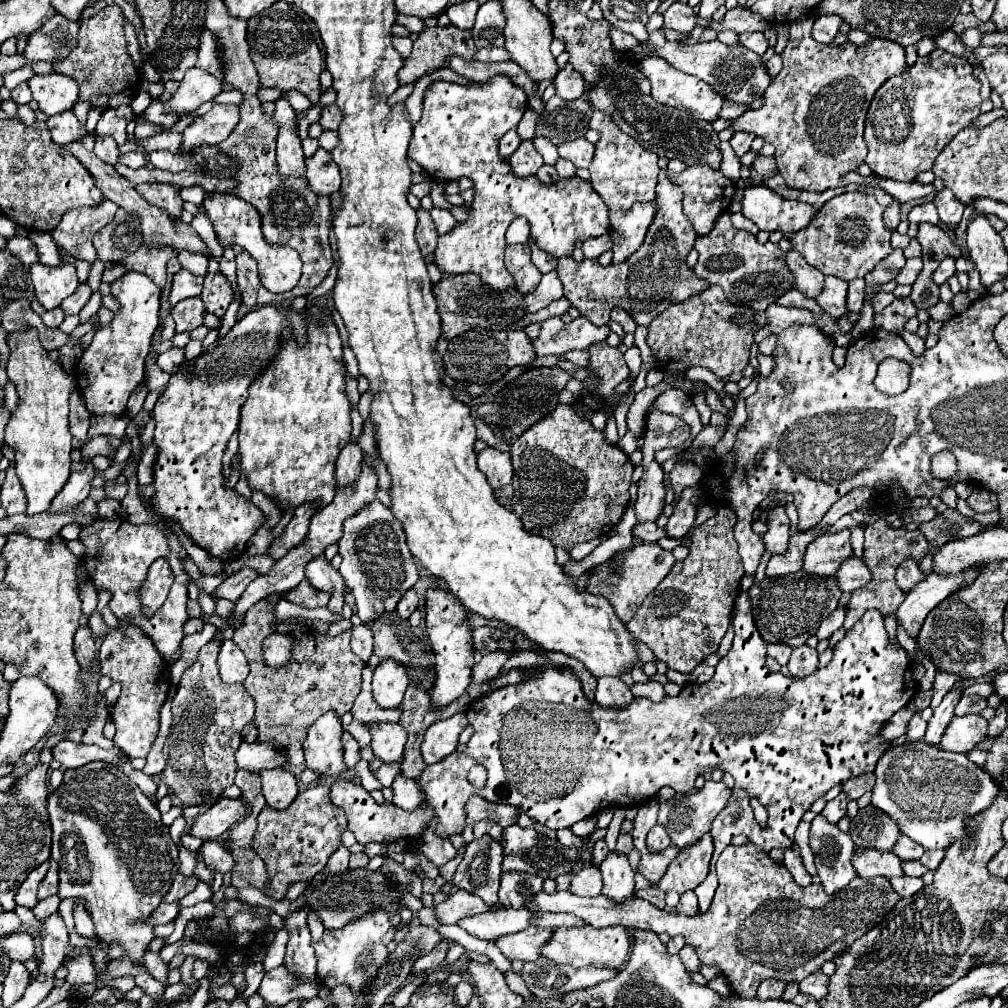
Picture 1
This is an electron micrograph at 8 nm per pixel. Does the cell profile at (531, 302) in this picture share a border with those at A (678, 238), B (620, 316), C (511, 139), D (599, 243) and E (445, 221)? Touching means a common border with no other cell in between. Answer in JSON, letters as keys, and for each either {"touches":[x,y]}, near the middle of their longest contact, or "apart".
{"A":{"touches":[561,281]},"B":"apart","C":"apart","D":"apart","E":"apart"}

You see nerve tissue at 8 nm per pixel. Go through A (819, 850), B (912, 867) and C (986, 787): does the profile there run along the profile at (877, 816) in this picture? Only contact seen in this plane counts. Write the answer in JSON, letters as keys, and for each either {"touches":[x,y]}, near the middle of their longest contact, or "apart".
{"A":{"touches":[851,838]},"B":"apart","C":{"touches":[888,815]}}

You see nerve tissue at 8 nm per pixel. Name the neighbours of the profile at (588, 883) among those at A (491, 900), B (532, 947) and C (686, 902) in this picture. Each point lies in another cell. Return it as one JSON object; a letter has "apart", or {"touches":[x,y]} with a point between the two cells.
{"A":"apart","B":"apart","C":"apart"}

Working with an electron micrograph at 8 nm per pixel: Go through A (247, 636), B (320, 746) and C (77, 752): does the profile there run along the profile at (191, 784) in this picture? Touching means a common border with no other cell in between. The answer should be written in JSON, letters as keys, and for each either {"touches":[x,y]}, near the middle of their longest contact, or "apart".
{"A":{"touches":[253,699]},"B":"apart","C":"apart"}

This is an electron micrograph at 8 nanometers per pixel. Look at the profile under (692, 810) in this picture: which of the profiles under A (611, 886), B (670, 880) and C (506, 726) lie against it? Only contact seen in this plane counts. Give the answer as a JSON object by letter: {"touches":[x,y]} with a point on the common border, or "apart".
{"A":"apart","B":{"touches":[694,841]},"C":{"touches":[713,820]}}

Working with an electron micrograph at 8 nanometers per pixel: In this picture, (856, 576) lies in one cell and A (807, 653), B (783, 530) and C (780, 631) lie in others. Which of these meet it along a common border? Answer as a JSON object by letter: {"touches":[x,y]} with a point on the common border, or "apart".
{"A":"apart","B":"apart","C":{"touches":[836,585]}}

